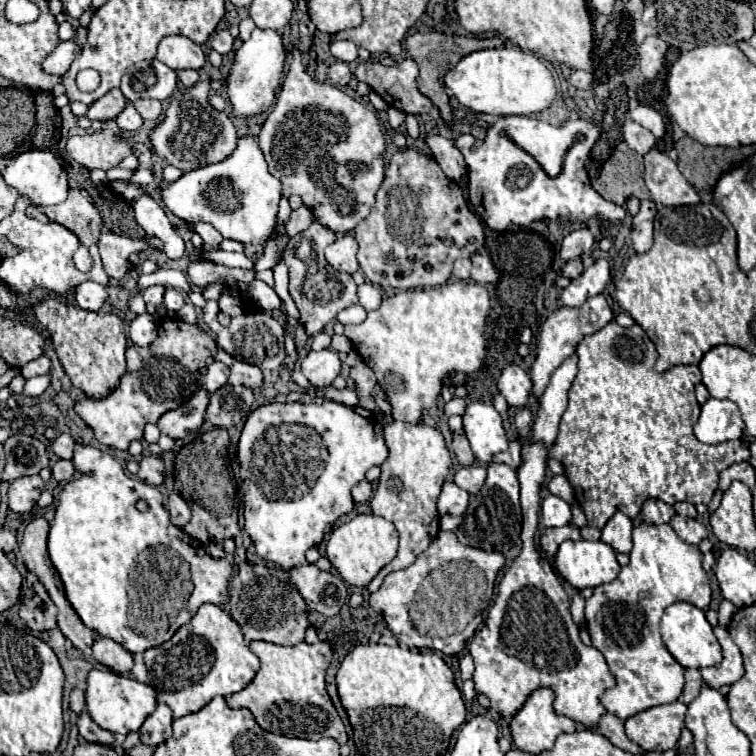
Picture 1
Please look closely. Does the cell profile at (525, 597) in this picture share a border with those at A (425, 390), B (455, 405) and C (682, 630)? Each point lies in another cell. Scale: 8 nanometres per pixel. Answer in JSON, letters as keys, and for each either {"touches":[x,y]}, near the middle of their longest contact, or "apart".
{"A":"apart","B":"apart","C":"apart"}

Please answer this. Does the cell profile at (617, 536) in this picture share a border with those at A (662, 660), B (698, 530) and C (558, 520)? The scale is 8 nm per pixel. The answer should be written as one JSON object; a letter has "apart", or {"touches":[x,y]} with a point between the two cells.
{"A":{"touches":[632,538]},"B":"apart","C":"apart"}

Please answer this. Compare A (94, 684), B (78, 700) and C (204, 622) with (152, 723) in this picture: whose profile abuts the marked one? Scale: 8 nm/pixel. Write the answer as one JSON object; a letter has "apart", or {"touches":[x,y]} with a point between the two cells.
{"A":{"touches":[147,717]},"B":"apart","C":{"touches":[169,708]}}

